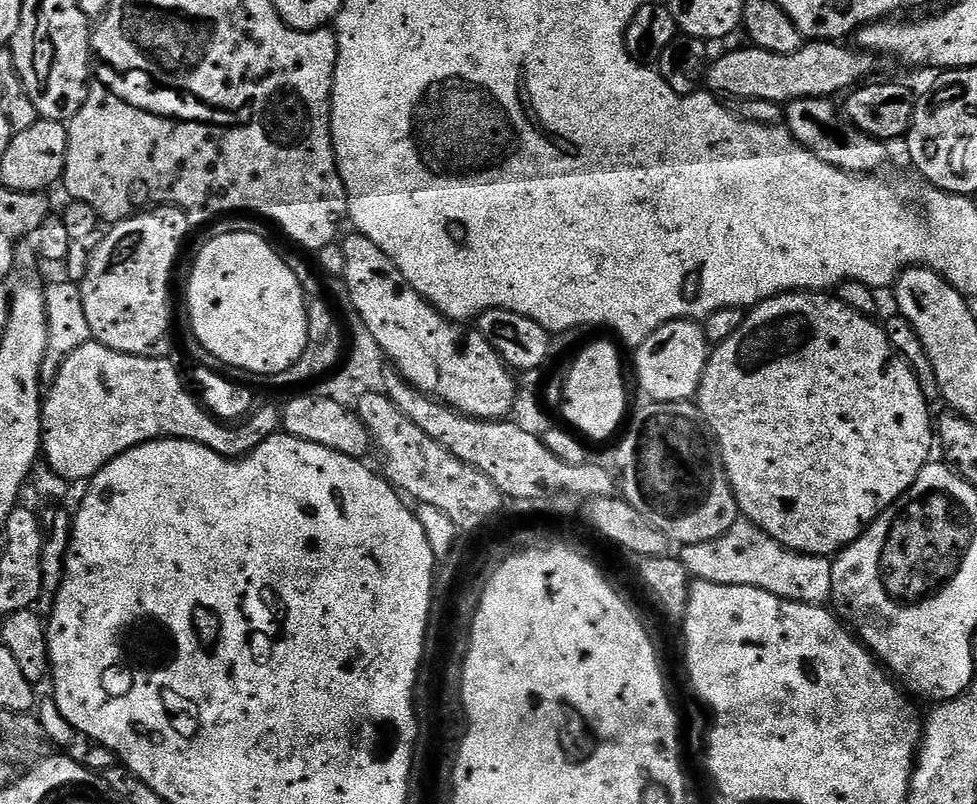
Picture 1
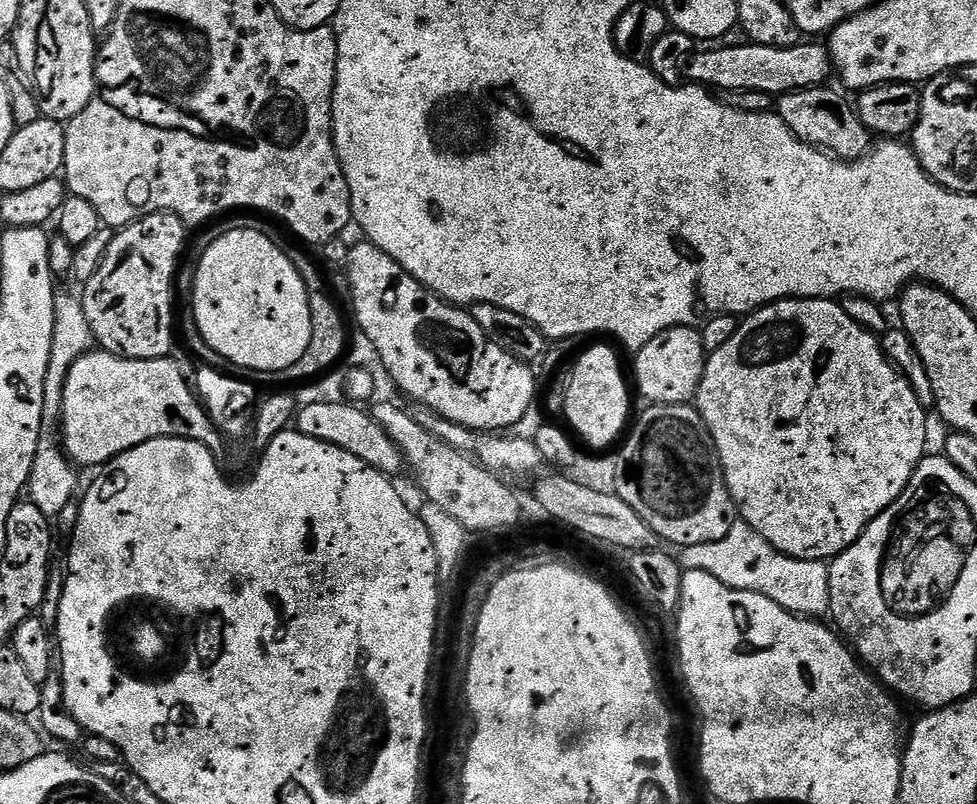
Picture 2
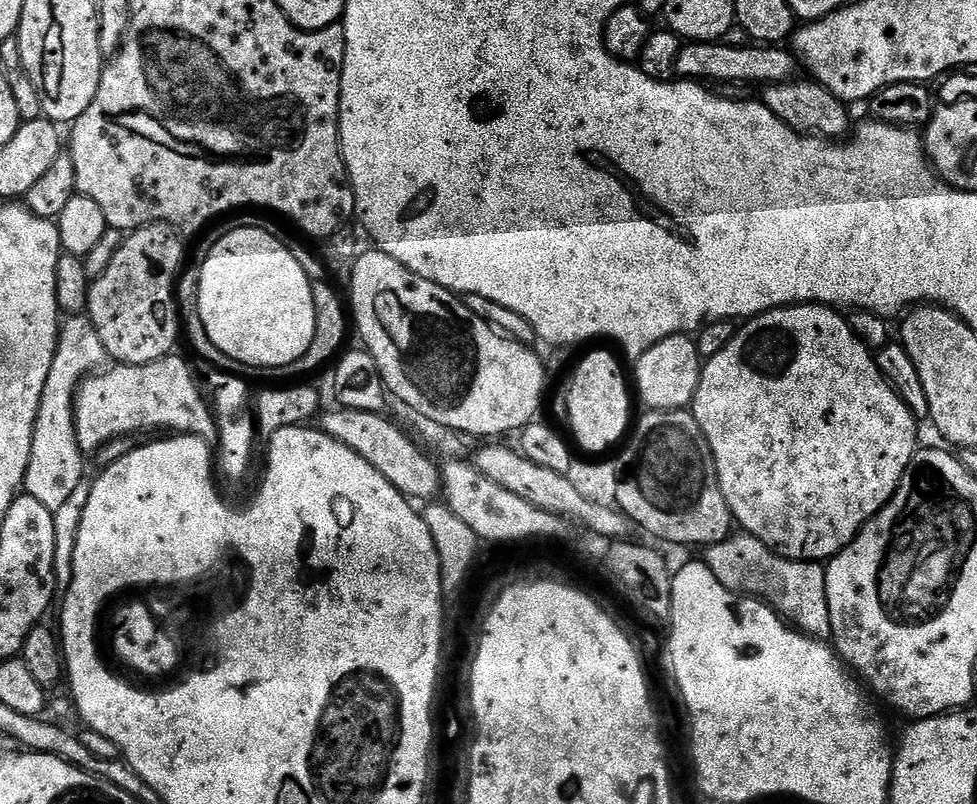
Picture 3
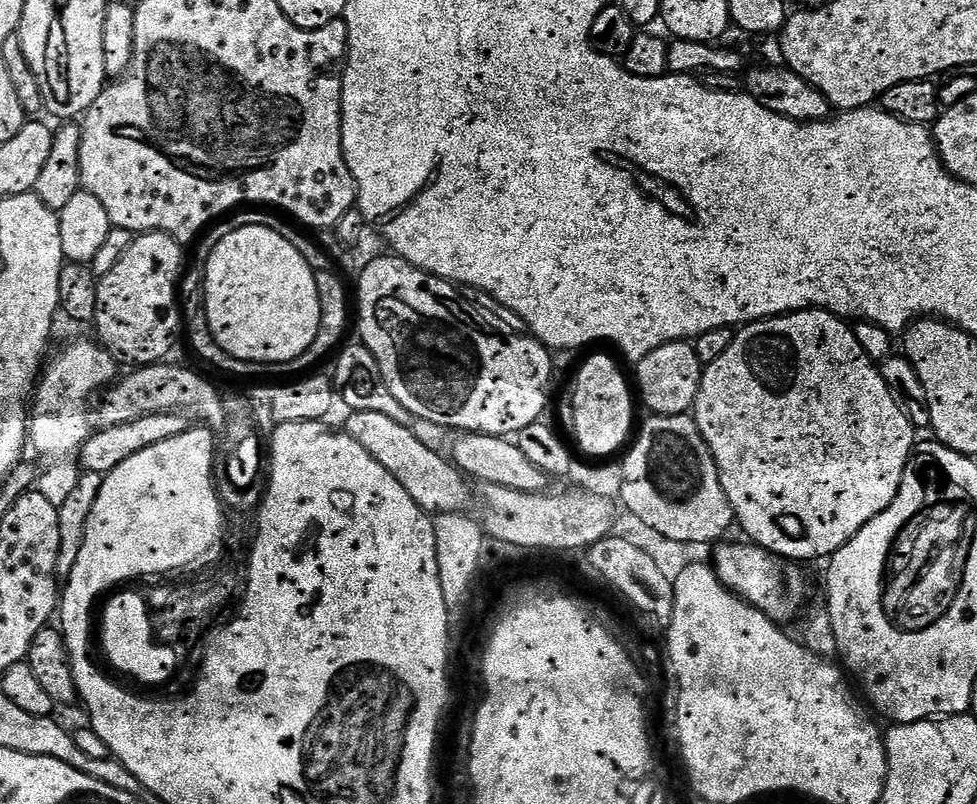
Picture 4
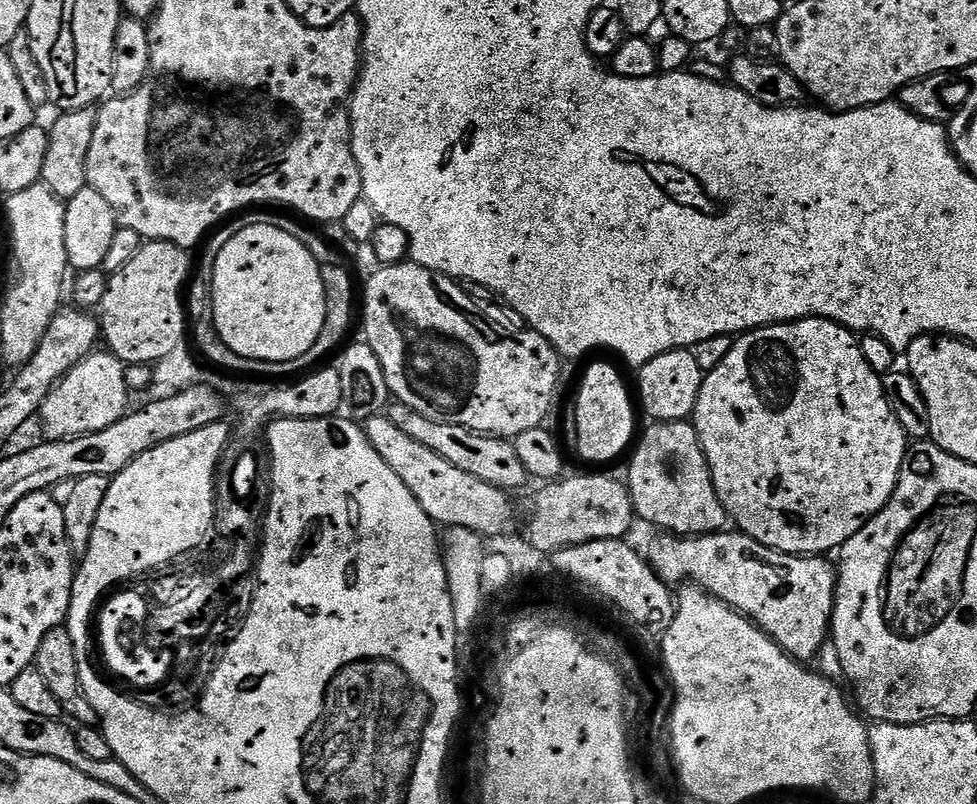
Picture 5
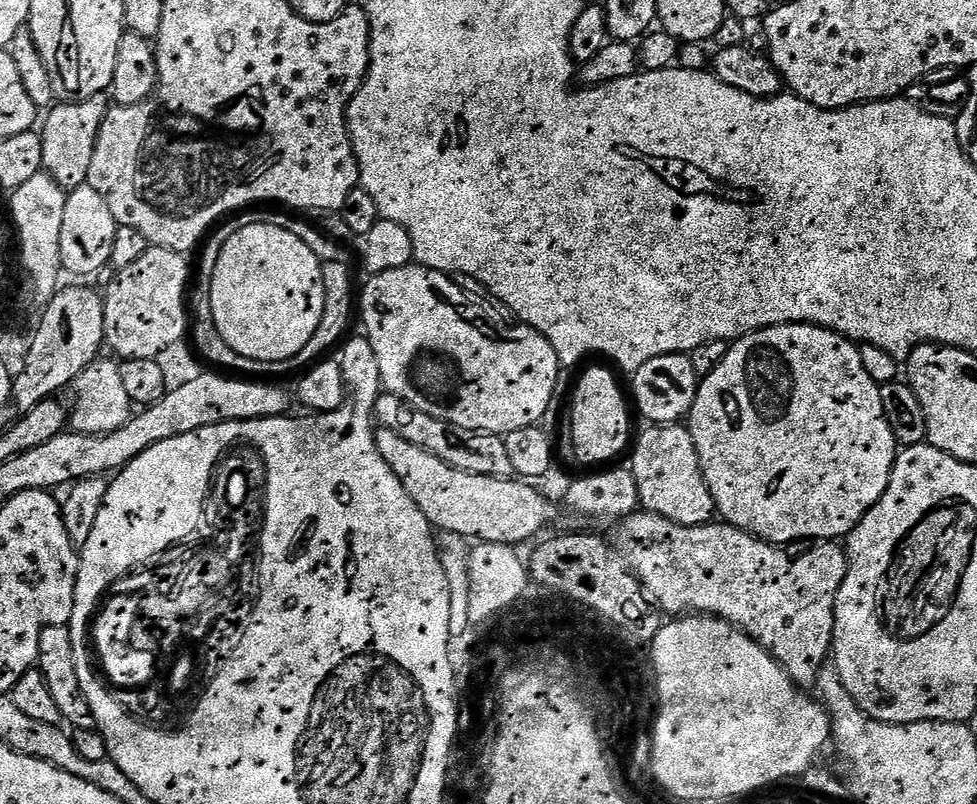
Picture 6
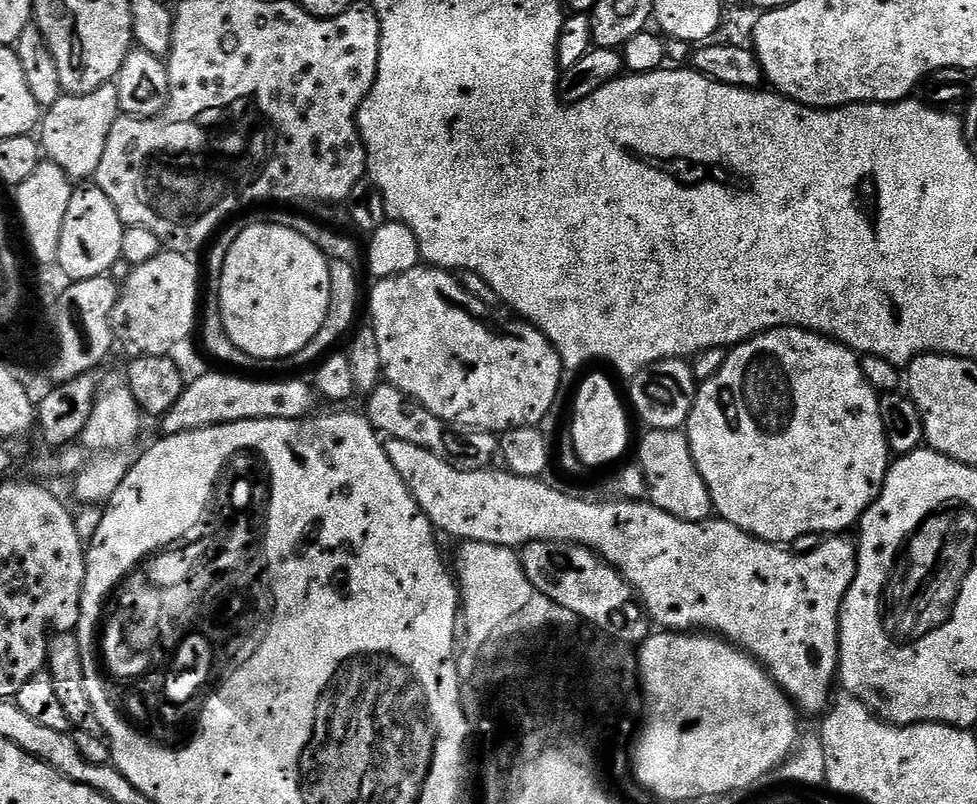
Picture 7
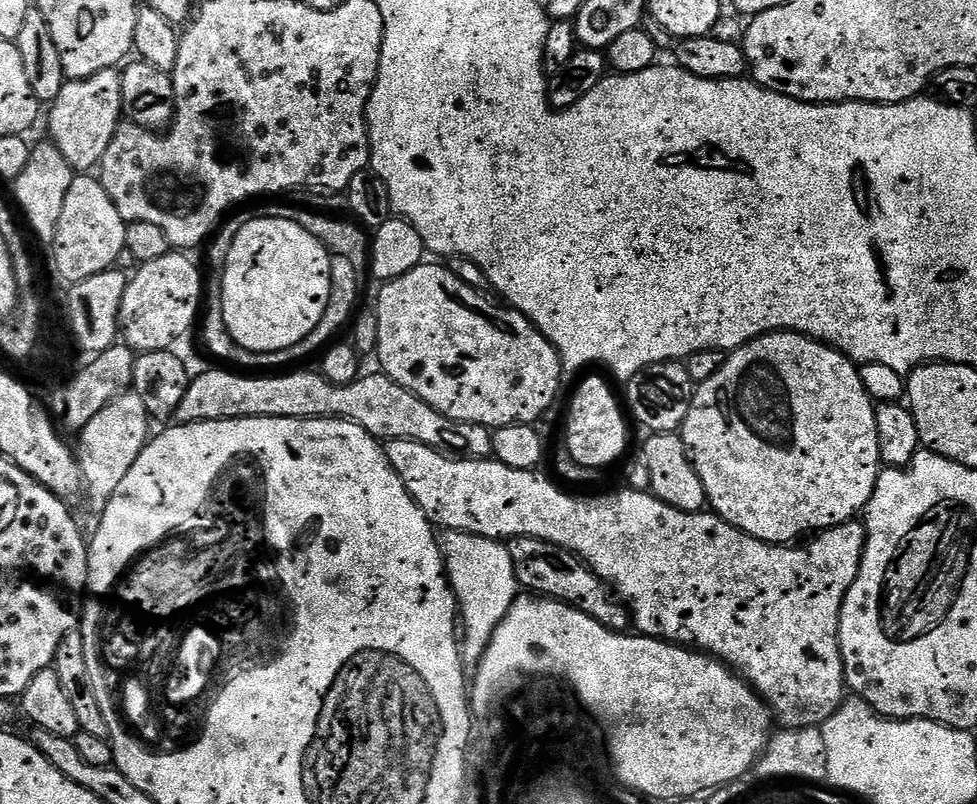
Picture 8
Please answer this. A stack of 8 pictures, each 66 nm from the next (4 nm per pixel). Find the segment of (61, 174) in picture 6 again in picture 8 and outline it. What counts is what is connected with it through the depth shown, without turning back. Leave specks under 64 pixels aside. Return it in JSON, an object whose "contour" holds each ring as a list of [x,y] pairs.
{"contour":[[[107,68],[98,74],[94,74],[85,80],[68,80],[58,94],[58,98],[51,101],[49,110],[46,112],[46,120],[48,116],[48,132],[51,143],[62,154],[62,158],[66,158],[66,162],[73,170],[80,174],[88,174],[99,165],[100,159],[106,154],[106,146],[110,146],[110,142],[114,138],[116,129],[122,123],[122,78],[120,72],[116,68]]]}

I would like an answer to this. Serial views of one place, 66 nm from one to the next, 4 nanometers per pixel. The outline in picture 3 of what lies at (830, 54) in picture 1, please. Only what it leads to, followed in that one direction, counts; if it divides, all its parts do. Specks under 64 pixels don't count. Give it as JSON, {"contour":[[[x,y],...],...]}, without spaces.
{"contour":[[[688,42],[681,47],[676,59],[676,76],[684,82],[721,80],[724,84],[740,84],[743,80],[760,83],[760,86],[780,84],[797,75],[798,60],[791,51],[783,52],[780,46],[749,46],[739,48],[721,42]]]}

